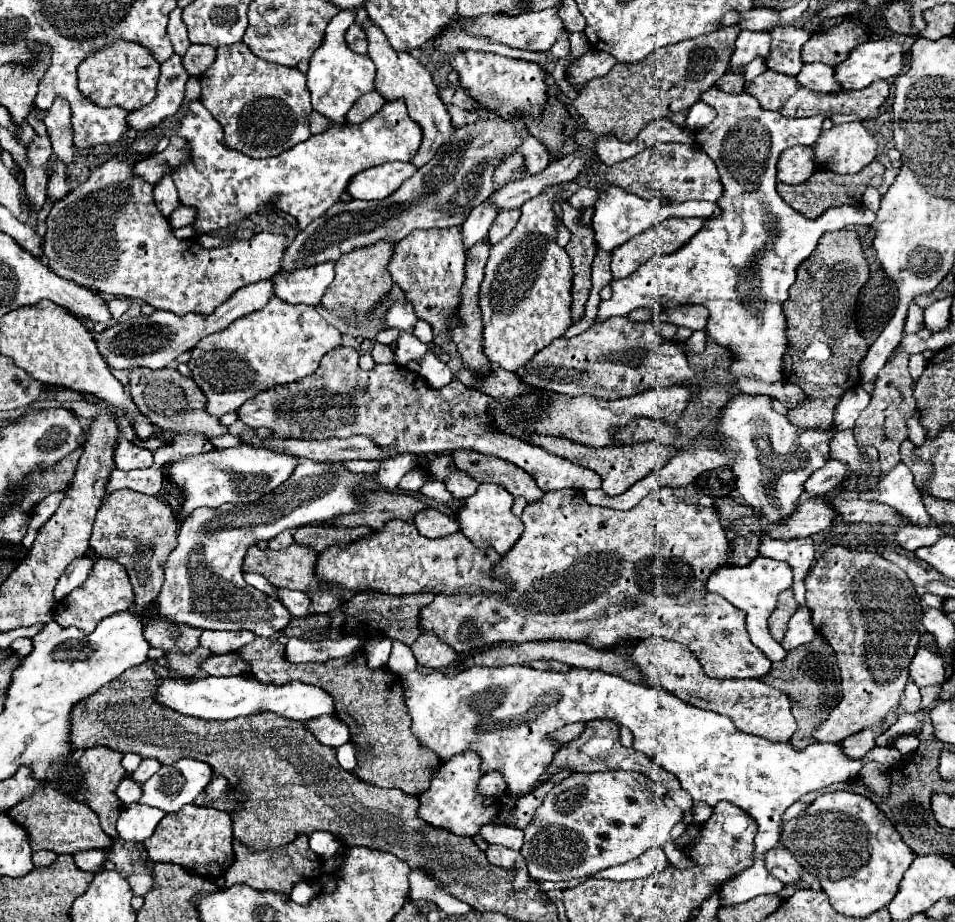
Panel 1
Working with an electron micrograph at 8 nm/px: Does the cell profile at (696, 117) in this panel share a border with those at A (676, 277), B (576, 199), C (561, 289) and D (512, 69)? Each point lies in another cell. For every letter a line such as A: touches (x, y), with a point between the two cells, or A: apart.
A: touches (712, 120)
B: apart
C: apart
D: apart

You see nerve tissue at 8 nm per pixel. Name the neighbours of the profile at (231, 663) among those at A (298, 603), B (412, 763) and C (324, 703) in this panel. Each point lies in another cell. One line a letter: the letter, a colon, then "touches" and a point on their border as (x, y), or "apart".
A: apart
B: touches (245, 660)
C: touches (229, 676)

